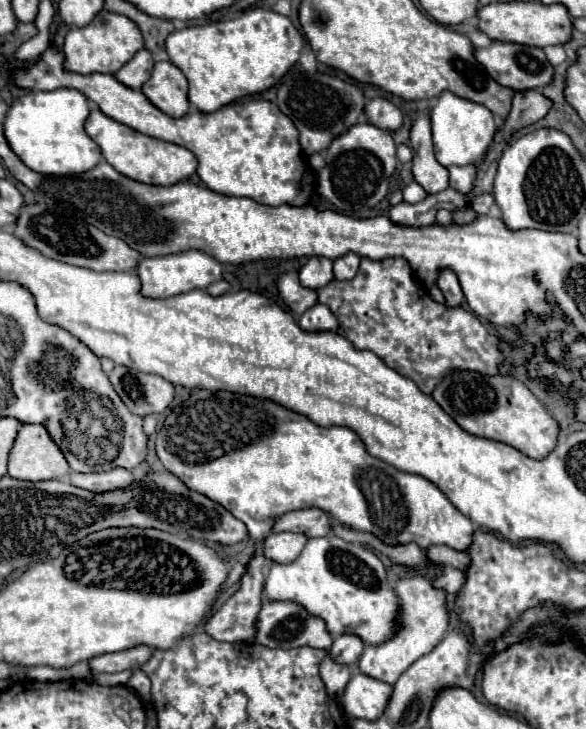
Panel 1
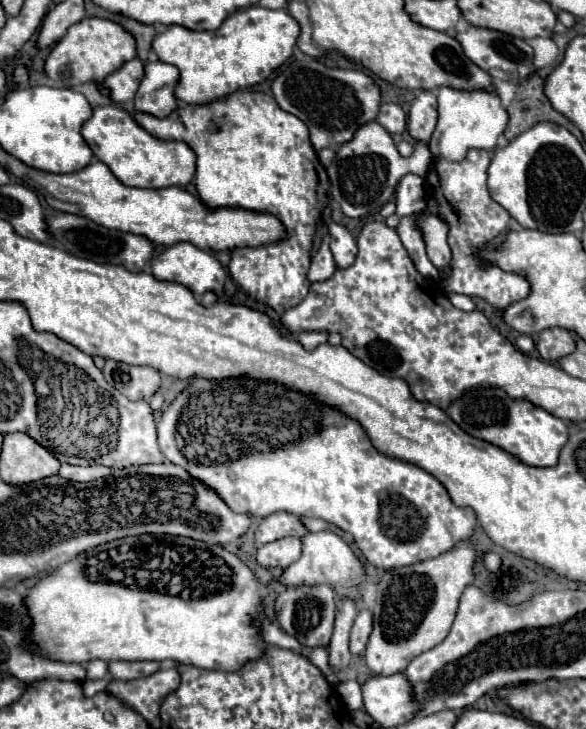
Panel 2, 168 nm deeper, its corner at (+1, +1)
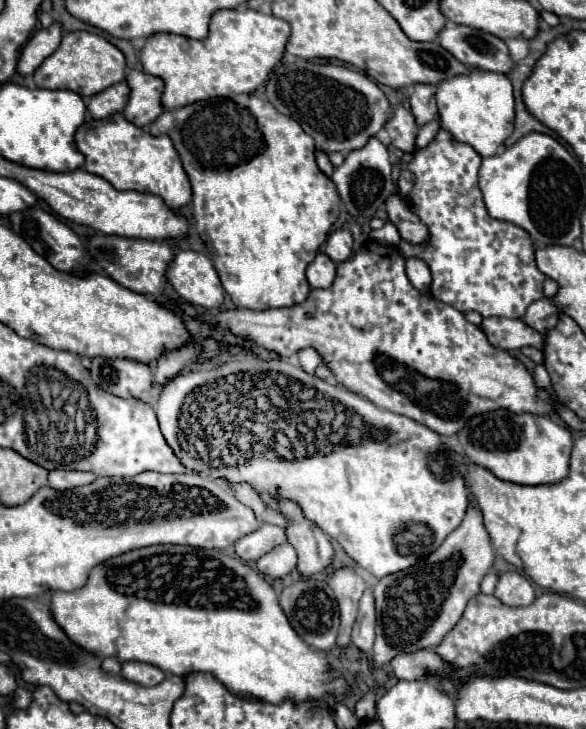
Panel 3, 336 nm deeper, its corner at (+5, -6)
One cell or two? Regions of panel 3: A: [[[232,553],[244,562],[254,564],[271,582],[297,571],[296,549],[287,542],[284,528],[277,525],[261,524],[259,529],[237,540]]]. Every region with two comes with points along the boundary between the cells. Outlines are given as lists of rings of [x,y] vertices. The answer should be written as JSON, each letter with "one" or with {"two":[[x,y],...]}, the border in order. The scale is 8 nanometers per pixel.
{"A":{"two":[[286,542],[278,544],[263,554],[254,564]]}}

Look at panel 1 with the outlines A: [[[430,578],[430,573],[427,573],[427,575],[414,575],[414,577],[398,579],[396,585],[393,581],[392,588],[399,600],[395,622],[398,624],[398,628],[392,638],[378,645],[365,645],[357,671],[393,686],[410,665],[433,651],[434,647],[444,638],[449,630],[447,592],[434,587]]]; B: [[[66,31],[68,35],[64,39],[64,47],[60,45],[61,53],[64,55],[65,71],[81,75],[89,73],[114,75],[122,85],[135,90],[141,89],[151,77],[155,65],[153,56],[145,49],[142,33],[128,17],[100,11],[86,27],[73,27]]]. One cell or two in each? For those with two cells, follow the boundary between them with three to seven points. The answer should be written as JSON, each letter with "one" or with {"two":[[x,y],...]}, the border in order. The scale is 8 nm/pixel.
{"A":"one","B":{"two":[[144,48],[142,47],[138,50],[114,75]]}}

